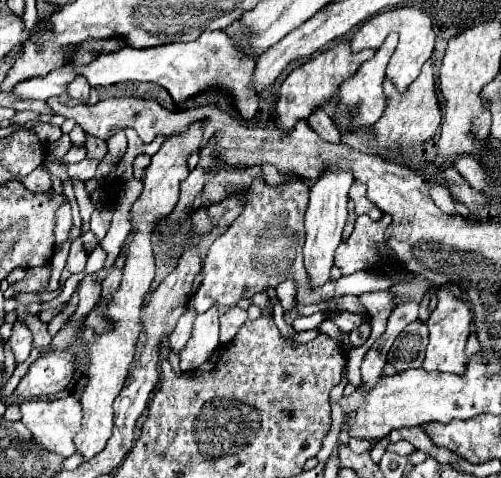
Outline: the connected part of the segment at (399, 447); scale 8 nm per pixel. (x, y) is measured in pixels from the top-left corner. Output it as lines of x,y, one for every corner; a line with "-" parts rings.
405,440
391,443
387,448
387,452
395,452
401,456
407,456
416,451
417,449
411,443

